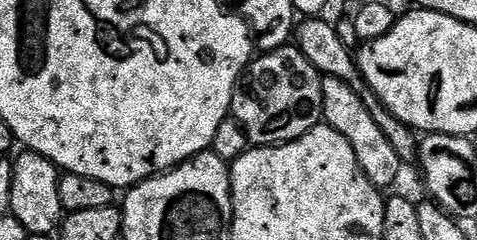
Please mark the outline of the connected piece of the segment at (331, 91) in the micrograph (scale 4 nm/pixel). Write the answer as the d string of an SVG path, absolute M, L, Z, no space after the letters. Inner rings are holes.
M323 76L322 121L336 131L340 131L340 135L344 135L344 139L348 139L348 143L352 143L352 151L356 151L356 159L360 163L364 175L368 175L368 179L376 188L386 191L389 190L389 185L397 183L398 176L404 169L404 163L388 141L387 136L380 131L379 124L372 119L372 114L364 105L364 100L348 82Z

